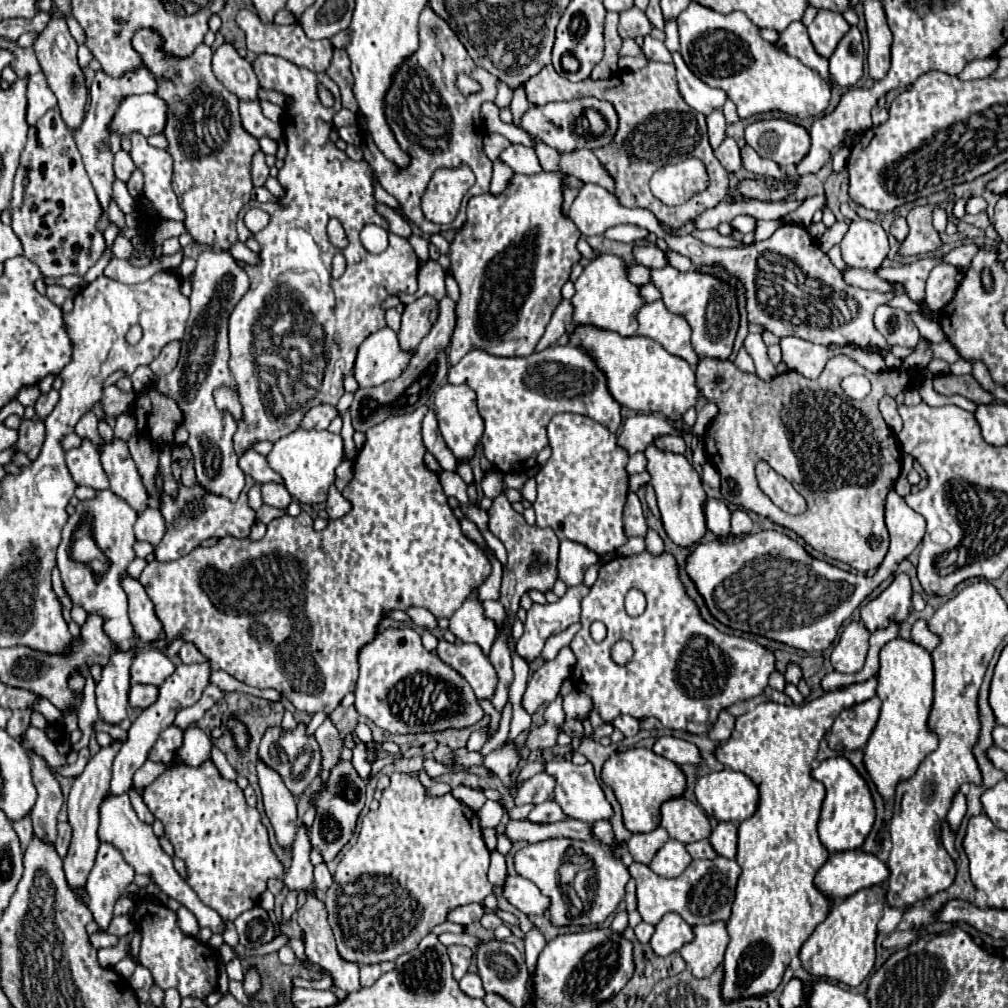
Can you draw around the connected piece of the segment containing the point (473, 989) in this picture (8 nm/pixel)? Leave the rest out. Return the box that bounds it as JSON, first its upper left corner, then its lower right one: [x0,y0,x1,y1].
[460,972,484,998]

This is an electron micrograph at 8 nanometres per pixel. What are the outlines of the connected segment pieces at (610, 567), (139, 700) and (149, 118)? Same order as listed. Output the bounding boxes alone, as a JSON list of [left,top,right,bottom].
[[570,552,774,734],[130,684,158,708],[110,94,168,136]]

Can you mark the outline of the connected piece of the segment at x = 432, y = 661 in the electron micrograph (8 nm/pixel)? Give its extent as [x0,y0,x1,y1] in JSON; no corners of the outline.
[356,628,484,734]

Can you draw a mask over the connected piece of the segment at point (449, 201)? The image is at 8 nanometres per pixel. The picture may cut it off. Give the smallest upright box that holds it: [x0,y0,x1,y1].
[422,166,474,224]

